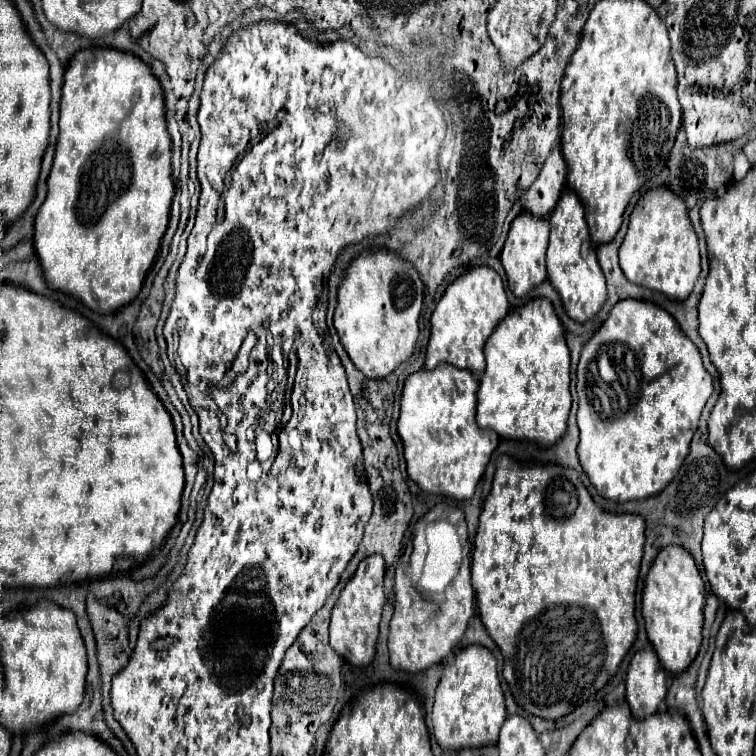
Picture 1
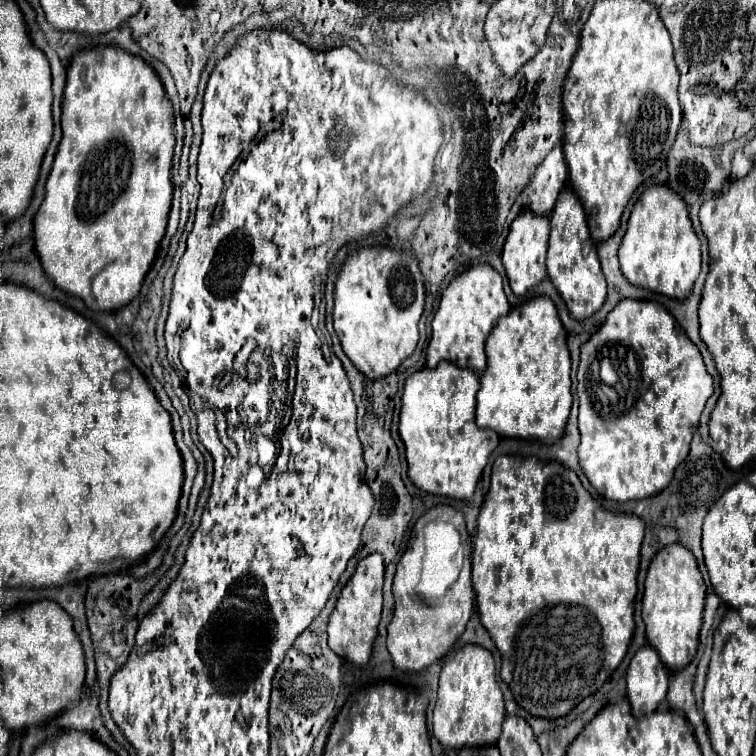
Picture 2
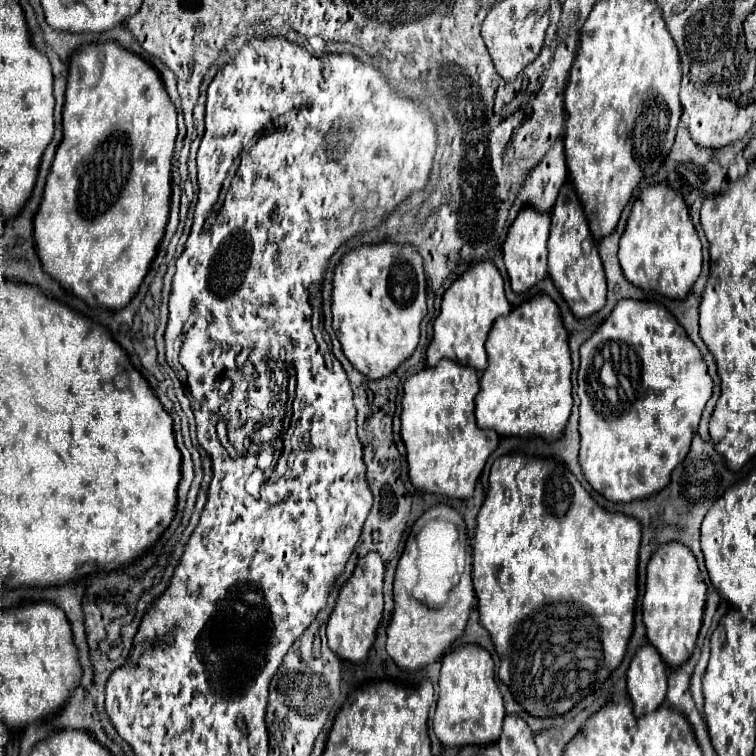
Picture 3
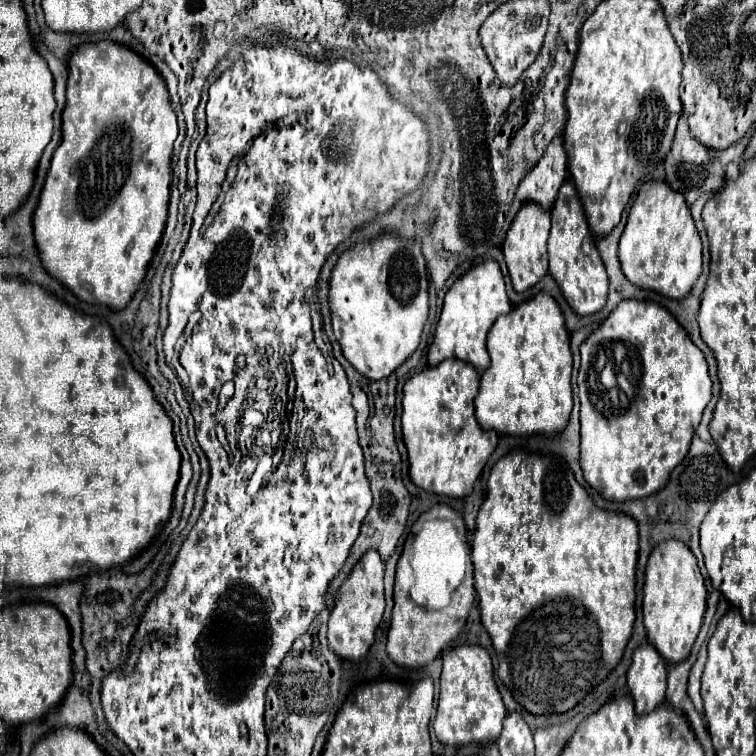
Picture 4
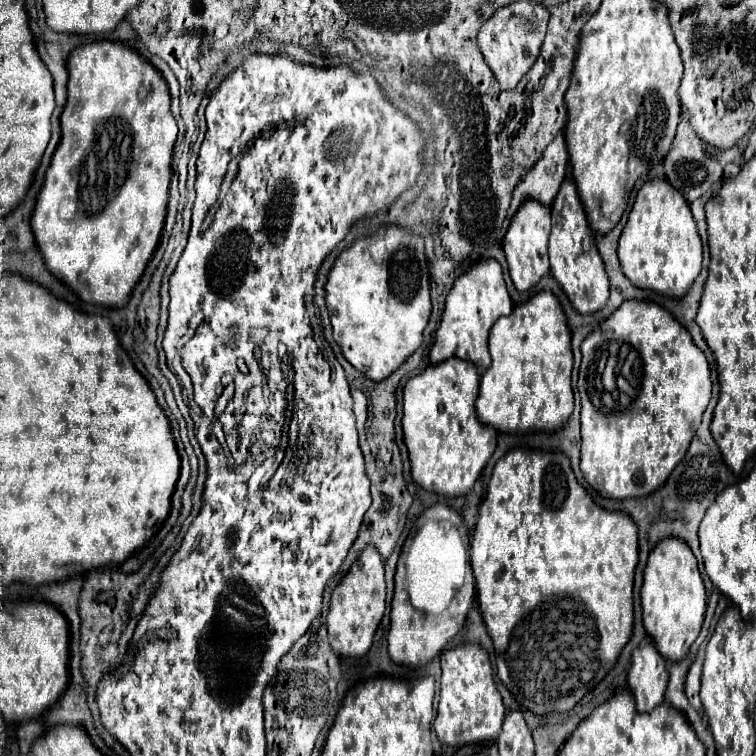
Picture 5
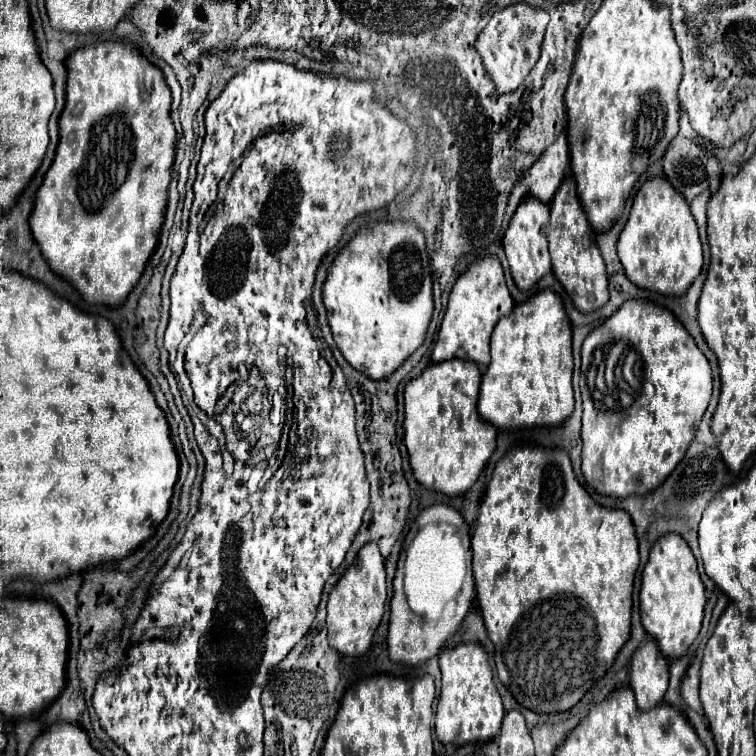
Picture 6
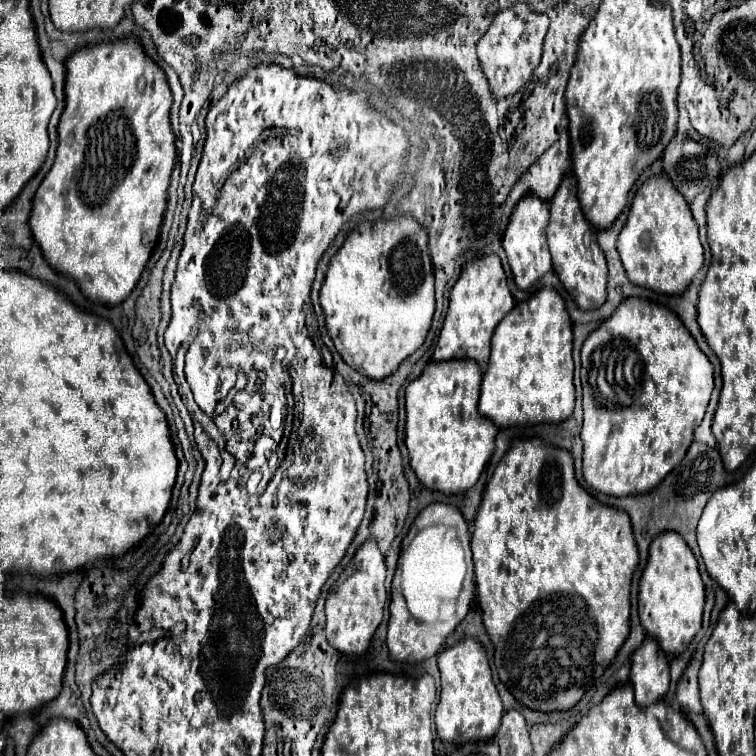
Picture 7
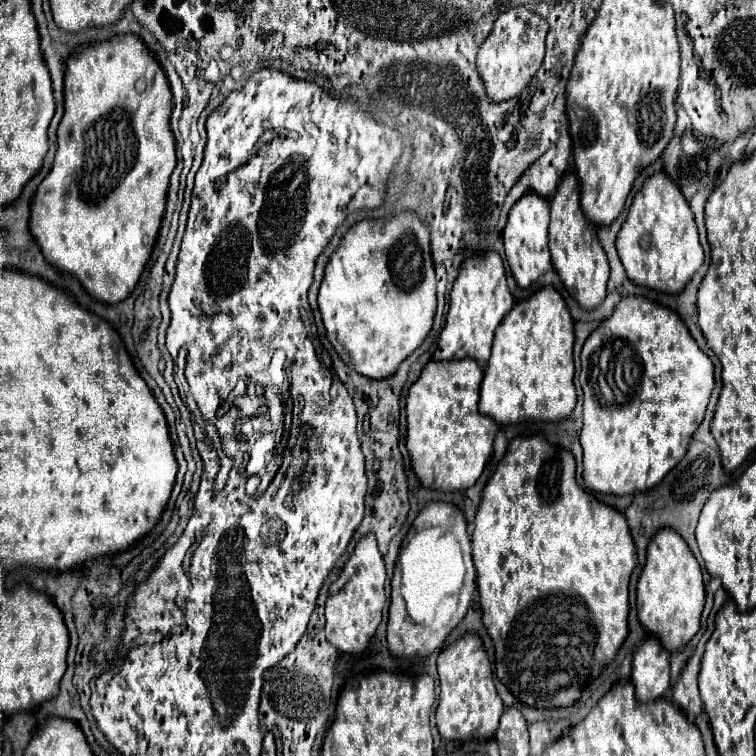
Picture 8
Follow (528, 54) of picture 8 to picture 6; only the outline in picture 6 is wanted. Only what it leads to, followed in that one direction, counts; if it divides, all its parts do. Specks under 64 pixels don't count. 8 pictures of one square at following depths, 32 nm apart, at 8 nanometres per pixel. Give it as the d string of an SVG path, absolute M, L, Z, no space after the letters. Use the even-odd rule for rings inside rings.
M526 2L512 4L492 16L488 26L476 40L476 50L484 62L490 80L496 86L496 94L502 96L514 92L530 74L530 70L536 66L546 26L548 26L548 12L534 10Z

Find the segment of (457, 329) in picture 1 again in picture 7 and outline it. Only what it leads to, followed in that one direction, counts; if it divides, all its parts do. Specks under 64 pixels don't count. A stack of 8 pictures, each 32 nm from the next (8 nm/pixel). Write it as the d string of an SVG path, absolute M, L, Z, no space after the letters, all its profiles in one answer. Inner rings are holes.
M488 254L466 264L454 288L450 290L448 314L434 348L434 360L470 358L486 368L490 358L490 340L500 320L514 308L514 298L506 286L506 274L498 254Z

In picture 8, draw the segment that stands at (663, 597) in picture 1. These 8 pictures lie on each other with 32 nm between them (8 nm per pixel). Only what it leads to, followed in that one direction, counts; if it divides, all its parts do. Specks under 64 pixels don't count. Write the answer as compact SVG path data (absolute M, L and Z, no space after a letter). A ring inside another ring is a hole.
M660 528L652 536L636 594L638 594L638 604L636 604L638 618L642 626L652 636L660 638L666 650L670 652L680 650L698 632L700 614L706 596L704 580L702 580L700 566L694 554L690 552L688 544L684 544L682 536L678 532L672 532L672 528Z

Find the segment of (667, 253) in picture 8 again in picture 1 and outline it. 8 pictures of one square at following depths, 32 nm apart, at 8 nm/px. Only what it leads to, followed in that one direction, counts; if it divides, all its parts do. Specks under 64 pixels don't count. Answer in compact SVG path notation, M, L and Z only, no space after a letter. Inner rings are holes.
M652 188L638 200L620 246L620 266L632 284L662 292L672 300L686 300L692 292L700 274L698 236L690 224L684 200L670 188Z

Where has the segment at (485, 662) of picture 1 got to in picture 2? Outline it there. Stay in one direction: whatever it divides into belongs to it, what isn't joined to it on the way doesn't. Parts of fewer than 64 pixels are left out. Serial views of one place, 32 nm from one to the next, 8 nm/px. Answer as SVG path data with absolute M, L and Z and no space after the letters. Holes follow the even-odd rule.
M466 644L448 654L442 666L438 700L432 716L432 730L438 742L448 748L496 744L502 732L504 716L504 698L496 682L496 664L492 654L476 644Z

